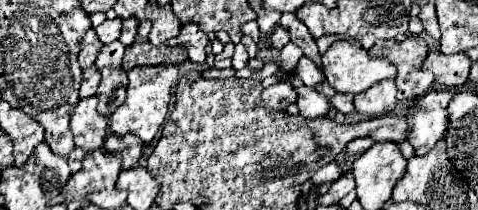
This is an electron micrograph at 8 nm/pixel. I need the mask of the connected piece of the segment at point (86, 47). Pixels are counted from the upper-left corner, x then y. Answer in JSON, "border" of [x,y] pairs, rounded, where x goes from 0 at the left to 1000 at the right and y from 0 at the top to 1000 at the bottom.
{"border":[[[186,138],[169,195],[169,252],[165,252],[165,310],[169,329],[182,329],[199,300],[203,252],[211,243],[215,205],[207,195],[207,176],[199,167],[199,138]]]}

